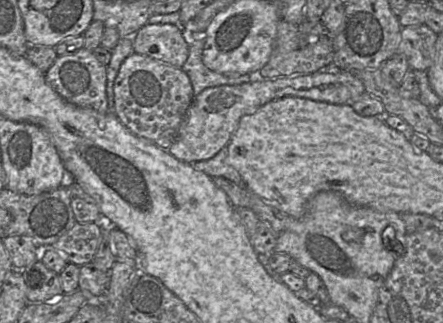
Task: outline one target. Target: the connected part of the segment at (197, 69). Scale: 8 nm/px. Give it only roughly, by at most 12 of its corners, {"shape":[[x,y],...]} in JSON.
{"shape":[[204,33],[189,36],[181,67],[193,88],[202,90],[251,81],[252,74],[221,74],[202,61]]}

